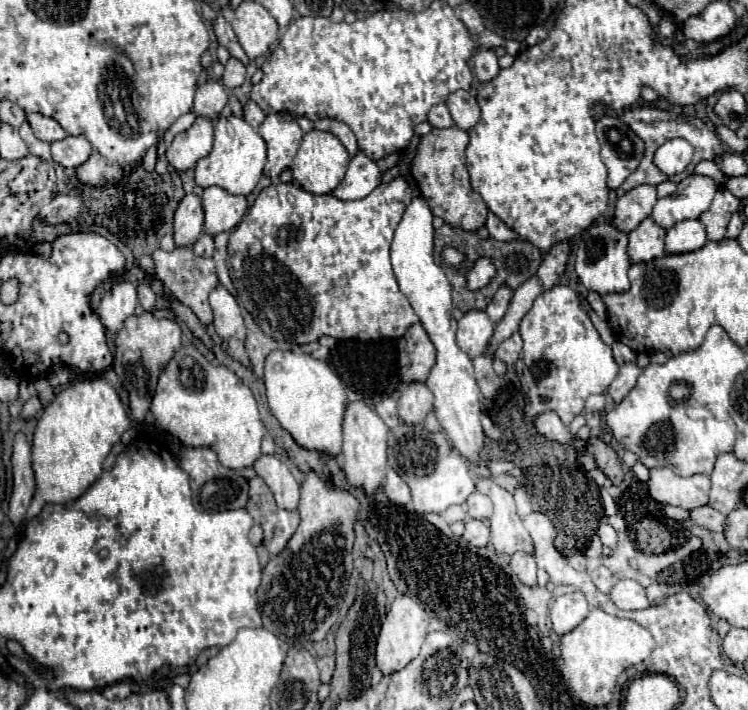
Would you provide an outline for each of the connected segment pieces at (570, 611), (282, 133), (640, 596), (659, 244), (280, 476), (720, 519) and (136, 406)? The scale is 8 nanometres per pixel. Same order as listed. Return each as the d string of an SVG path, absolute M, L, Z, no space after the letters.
M569 592L559 596L553 602L551 608L551 622L555 632L561 636L565 632L571 632L577 624L583 622L583 618L589 614L589 604L583 592Z
M289 112L269 114L259 126L261 138L267 142L267 164L263 174L279 182L279 174L291 166L303 138L303 130Z
M619 580L611 590L611 598L621 610L643 610L651 606L645 588L635 580Z
M651 216L645 218L635 230L629 232L629 258L631 262L645 262L665 254L665 234Z
M263 454L253 464L253 470L267 482L279 508L295 510L299 506L299 482L293 478L285 462L273 454Z
M711 506L705 508L697 508L691 512L691 520L711 532L725 532L725 524L727 524L727 516L713 510Z
M143 312L141 316L129 316L123 328L115 338L115 360L113 370L121 378L123 386L129 392L129 408L131 418L141 422L149 412L149 404L153 398L153 388L157 384L157 376L161 368L171 360L173 352L181 346L181 328L175 320L161 318L157 320L151 312Z

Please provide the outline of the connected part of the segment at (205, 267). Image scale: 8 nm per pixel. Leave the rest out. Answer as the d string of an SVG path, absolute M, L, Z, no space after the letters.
M191 246L175 248L173 252L165 252L165 250L157 248L157 250L151 254L151 258L153 258L153 262L155 262L155 276L161 280L163 288L165 288L167 292L171 292L181 304L189 306L203 324L211 324L211 322L213 322L213 312L211 312L211 306L209 306L207 296L209 296L209 292L213 290L213 284L217 284L215 262L213 262L211 258L197 256Z

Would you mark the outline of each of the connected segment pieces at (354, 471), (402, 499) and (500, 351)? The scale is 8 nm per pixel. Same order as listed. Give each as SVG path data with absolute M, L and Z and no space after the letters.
M351 400L345 408L343 418L343 472L347 474L349 484L363 488L367 494L373 494L383 486L387 472L387 432L389 428L377 416L377 412L365 400Z
M389 472L389 474L387 474L387 482L385 482L383 490L385 490L385 494L387 494L395 504L405 506L405 504L411 502L411 490L409 490L409 486L407 486L395 472Z
M515 332L511 338L503 340L503 342L497 346L497 350L495 350L495 358L503 360L505 364L515 364L517 358L519 358L521 348L523 348L521 336L519 336L519 332Z

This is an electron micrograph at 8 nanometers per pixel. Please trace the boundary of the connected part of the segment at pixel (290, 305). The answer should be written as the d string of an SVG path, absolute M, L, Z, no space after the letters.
M403 178L379 184L369 196L353 202L343 202L331 194L313 196L293 182L265 188L235 228L233 240L229 240L233 284L247 312L261 324L261 330L279 342L307 344L323 334L339 340L401 338L409 326L417 324L419 318L399 290L389 262L393 232L411 198L411 188Z

